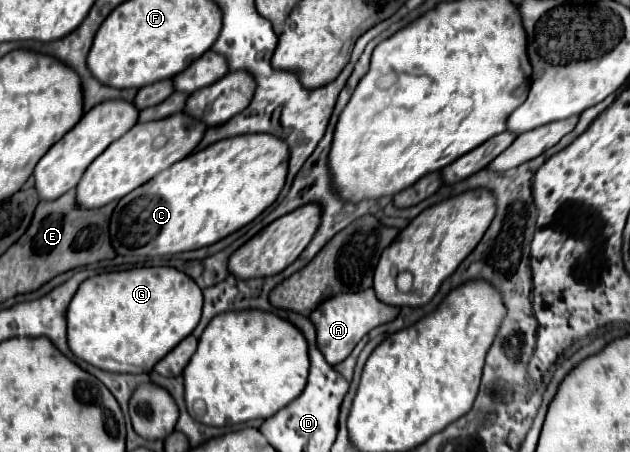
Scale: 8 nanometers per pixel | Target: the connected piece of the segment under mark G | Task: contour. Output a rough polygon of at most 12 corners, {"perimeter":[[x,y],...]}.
{"perimeter":[[173,267],[101,273],[67,309],[75,357],[151,373],[203,295]]}

